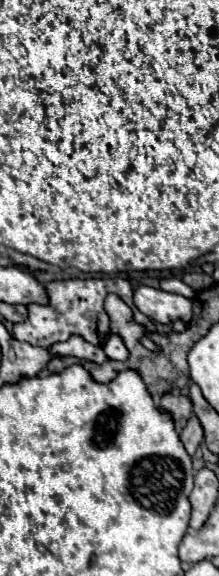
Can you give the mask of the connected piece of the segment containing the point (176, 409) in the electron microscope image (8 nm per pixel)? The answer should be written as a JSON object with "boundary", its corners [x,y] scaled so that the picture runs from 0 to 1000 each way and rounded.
{"boundary":[[[822,682],[740,686],[721,693],[721,707],[785,724],[785,731],[804,738],[804,748],[831,748],[849,741],[858,724],[877,720],[877,700],[868,700],[868,693],[831,689]]]}

